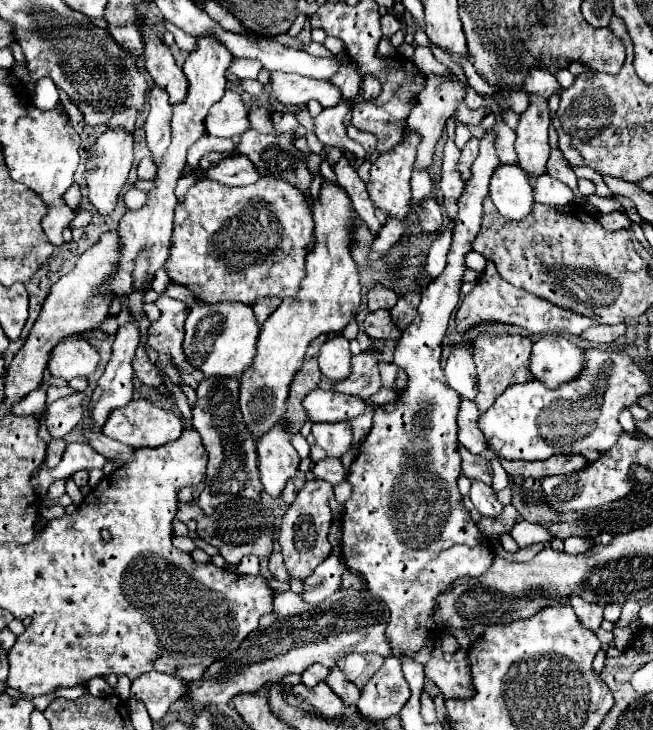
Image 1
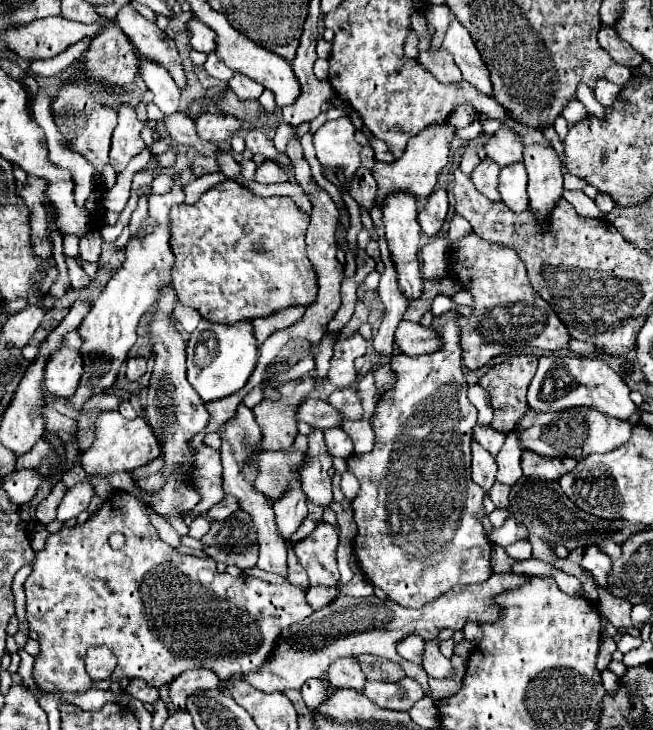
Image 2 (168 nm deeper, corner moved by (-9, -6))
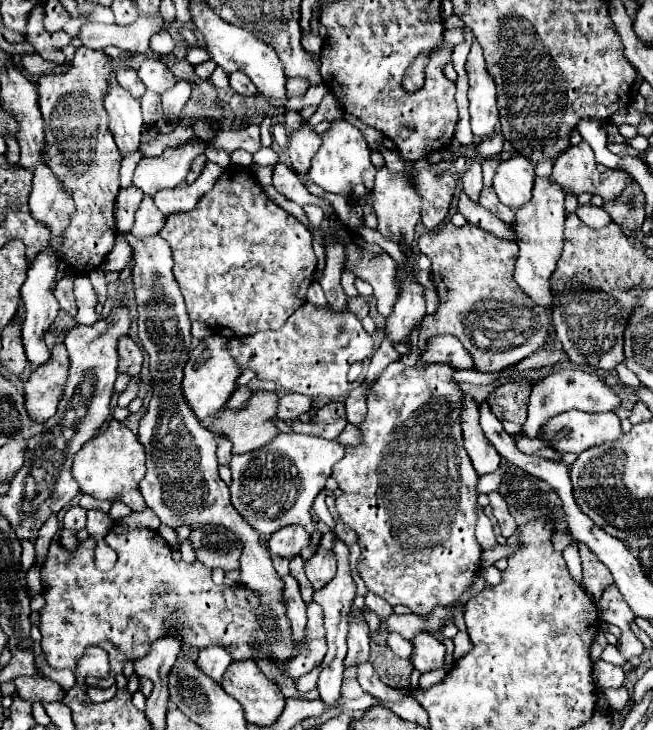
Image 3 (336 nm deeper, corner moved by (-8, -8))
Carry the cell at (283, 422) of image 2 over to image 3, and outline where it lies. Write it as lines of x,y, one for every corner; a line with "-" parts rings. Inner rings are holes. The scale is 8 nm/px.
255,392
251,396
247,408
243,408
241,412
221,410
211,420
211,424
207,428
213,430
215,434
227,436
233,442
233,454
243,454
243,452
257,450
257,448
269,444
279,434
279,428
273,422
277,418
277,404
279,404
279,394
277,392

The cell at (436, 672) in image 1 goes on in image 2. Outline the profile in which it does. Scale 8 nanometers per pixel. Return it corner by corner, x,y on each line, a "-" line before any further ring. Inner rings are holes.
438,640
426,642
422,666
424,666
424,670
428,672
428,676
432,676
432,678
448,678
448,676
452,676
452,664
450,664
450,660
440,652

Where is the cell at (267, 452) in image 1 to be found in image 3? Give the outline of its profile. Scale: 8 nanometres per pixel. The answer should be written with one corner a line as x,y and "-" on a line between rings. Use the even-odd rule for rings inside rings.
289,524
289,528
279,528
277,532
273,532
273,536
269,536
269,550
285,558
299,554
301,548
307,544
309,544
309,534
297,524

